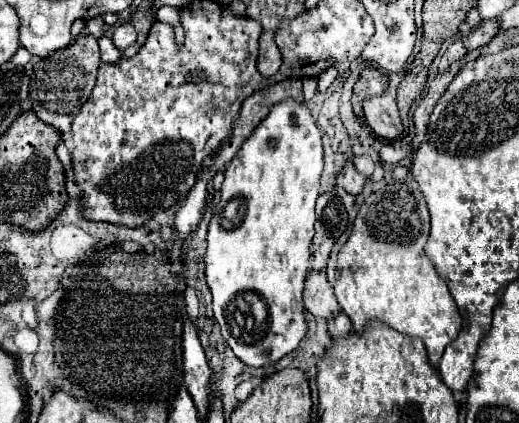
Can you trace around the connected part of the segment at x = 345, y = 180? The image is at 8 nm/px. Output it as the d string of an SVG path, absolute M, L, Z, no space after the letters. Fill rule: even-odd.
M348 164L342 174L338 174L338 186L344 188L348 194L352 196L358 196L362 194L364 190L364 184L366 184L366 176L360 174L352 164Z

